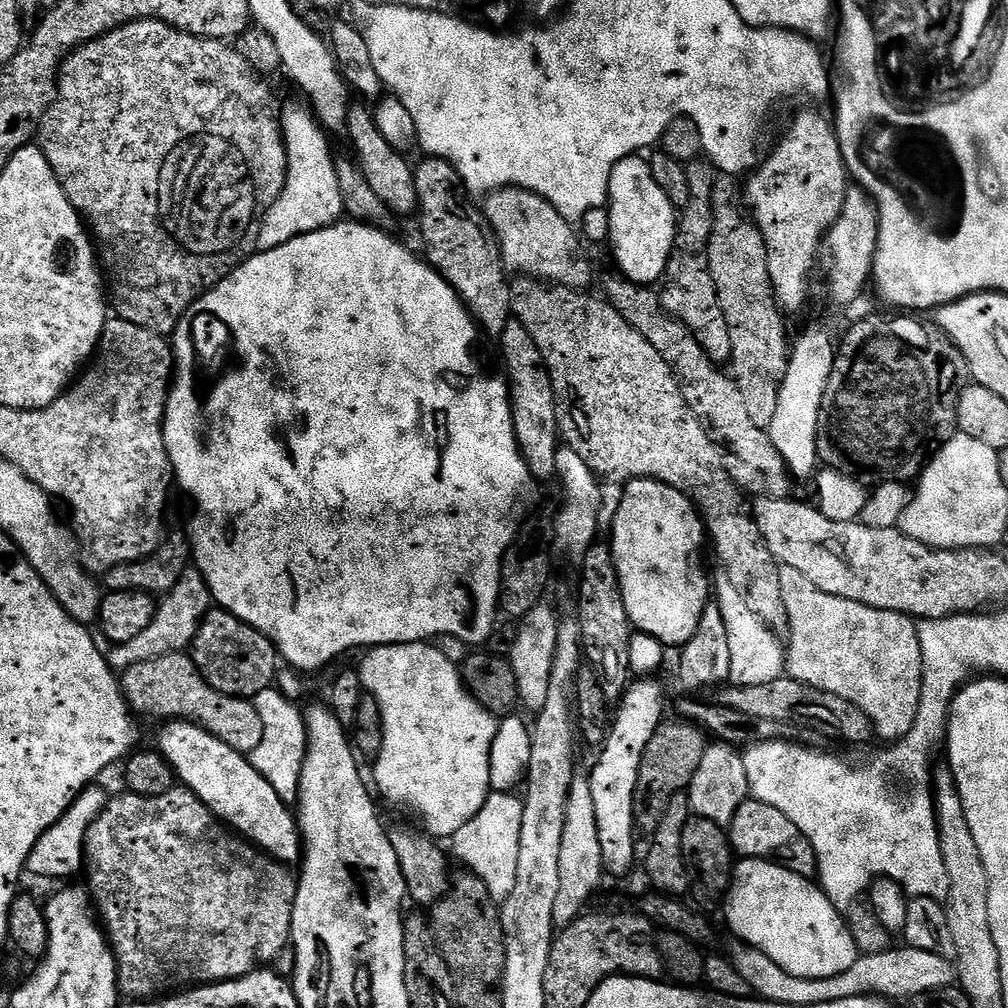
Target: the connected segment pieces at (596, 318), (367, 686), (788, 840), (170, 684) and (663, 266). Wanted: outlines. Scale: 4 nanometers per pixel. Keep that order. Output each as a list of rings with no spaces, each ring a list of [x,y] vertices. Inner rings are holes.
[[[516,278],[511,281],[511,285],[513,317],[519,324],[526,326],[526,334],[530,334],[530,338],[534,338],[534,346],[538,346],[550,374],[550,382],[556,395],[556,425],[560,428],[563,443],[572,448],[574,454],[578,454],[578,458],[582,458],[582,462],[590,465],[592,473],[601,481],[607,482],[609,480],[612,484],[623,486],[630,480],[657,480],[674,490],[678,490],[686,499],[692,501],[696,511],[700,514],[700,519],[704,521],[710,548],[712,544],[717,558],[720,559],[721,566],[724,567],[723,579],[728,580],[730,586],[734,586],[734,590],[738,590],[738,598],[742,598],[742,602],[746,602],[746,610],[750,610],[750,614],[754,614],[757,624],[764,624],[771,632],[776,633],[777,637],[787,637],[788,615],[786,614],[786,601],[782,598],[781,565],[777,564],[774,554],[770,554],[770,550],[758,530],[753,513],[749,509],[748,512],[744,509],[745,497],[742,495],[741,489],[737,488],[736,483],[730,478],[730,474],[726,474],[726,466],[722,466],[720,447],[712,441],[700,419],[690,410],[690,406],[686,406],[686,398],[682,398],[682,390],[678,390],[678,382],[674,378],[672,367],[664,361],[662,353],[654,350],[654,346],[650,346],[648,339],[642,334],[638,334],[638,330],[634,330],[634,326],[630,326],[630,322],[626,322],[626,318],[622,318],[622,314],[618,314],[616,307],[599,295],[597,295],[598,297],[587,296],[589,294],[587,291],[567,288],[561,284],[551,285],[535,278]]]
[[[418,643],[377,645],[367,651],[358,666],[365,691],[374,697],[382,711],[383,746],[376,757],[374,782],[390,802],[422,816],[425,833],[436,840],[454,838],[485,804],[491,793],[490,748],[499,723],[464,687],[459,667],[434,644]]]
[[[749,798],[738,806],[734,818],[726,825],[728,840],[732,843],[732,851],[737,857],[745,860],[768,860],[771,864],[782,866],[799,876],[809,878],[817,875],[814,846],[810,846],[810,838],[782,814],[782,810],[774,810],[774,806],[766,806],[766,802]]]
[[[184,652],[150,658],[150,662],[138,662],[123,669],[122,691],[129,708],[137,717],[149,716],[159,722],[197,724],[214,738],[226,742],[226,746],[245,754],[258,750],[258,742],[262,742],[262,718],[258,718],[255,703],[251,699],[227,697],[215,692],[205,682],[191,655]]]
[[[640,154],[628,156],[617,162],[612,168],[606,205],[609,212],[608,239],[610,247],[612,246],[612,256],[616,259],[617,266],[621,268],[617,269],[622,273],[624,279],[641,286],[652,286],[655,285],[656,279],[659,281],[663,277],[664,271],[668,268],[668,259],[676,241],[678,212],[672,207],[670,198],[666,198],[666,194],[662,194],[658,182],[654,182],[651,163],[647,159],[643,160],[642,157],[643,155]]]

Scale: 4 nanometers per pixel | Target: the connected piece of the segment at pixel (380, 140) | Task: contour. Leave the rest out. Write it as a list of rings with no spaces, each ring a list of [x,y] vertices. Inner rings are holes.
[[[349,107],[348,122],[346,125],[346,137],[352,143],[354,159],[359,164],[366,182],[370,182],[370,187],[390,211],[395,212],[397,217],[404,218],[417,211],[418,194],[414,190],[414,168],[407,164],[405,157],[396,152],[390,143],[386,142],[382,133],[375,124],[375,118],[371,111],[364,108]]]

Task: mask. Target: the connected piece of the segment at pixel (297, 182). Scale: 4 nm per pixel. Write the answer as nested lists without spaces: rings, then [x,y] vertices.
[[[296,104],[283,105],[280,117],[280,131],[284,133],[284,145],[288,155],[289,170],[286,174],[286,182],[282,194],[270,206],[266,218],[260,227],[258,234],[257,249],[269,252],[286,242],[290,242],[295,236],[305,236],[308,232],[317,232],[319,228],[330,228],[345,215],[342,194],[336,177],[336,160],[328,149],[325,131],[318,125],[316,118],[309,112],[307,107],[299,108]]]

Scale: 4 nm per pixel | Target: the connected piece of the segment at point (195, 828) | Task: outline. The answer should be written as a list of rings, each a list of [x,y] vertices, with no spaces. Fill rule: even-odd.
[[[173,786],[169,792],[161,796],[123,795],[113,795],[104,805],[102,814],[90,826],[84,843],[86,873],[88,872],[86,888],[94,901],[95,911],[102,921],[108,942],[112,946],[112,954],[116,957],[116,978],[121,997],[129,996],[132,1000],[151,1002],[169,994],[179,993],[181,990],[191,990],[205,984],[220,984],[224,980],[237,980],[246,974],[257,971],[259,964],[256,963],[259,960],[264,963],[261,965],[268,966],[271,965],[268,964],[271,960],[278,959],[283,952],[286,952],[292,938],[292,907],[296,901],[298,880],[293,873],[292,876],[288,873],[291,871],[285,865],[256,850],[248,853],[247,847],[240,848],[235,852],[232,849],[233,833],[212,815],[212,811],[193,792],[189,792],[183,786]],[[248,879],[260,879],[260,889],[248,889]]]

